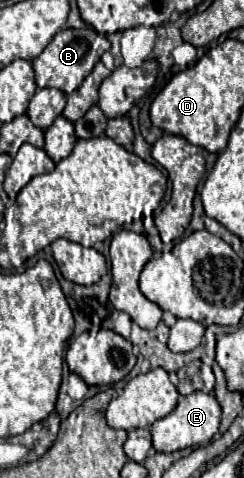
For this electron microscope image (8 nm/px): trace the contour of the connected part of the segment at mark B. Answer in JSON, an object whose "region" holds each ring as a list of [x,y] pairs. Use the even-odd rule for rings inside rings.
{"region":[[[92,27],[84,29],[64,29],[54,35],[54,39],[48,43],[48,47],[32,61],[34,73],[36,73],[36,85],[38,87],[54,87],[60,89],[62,93],[70,95],[76,91],[84,77],[92,71],[92,67],[100,61],[102,53],[110,49],[110,43],[106,37],[102,37],[98,31]]]}

